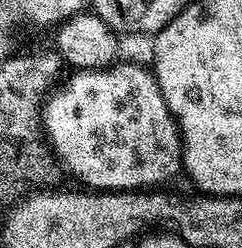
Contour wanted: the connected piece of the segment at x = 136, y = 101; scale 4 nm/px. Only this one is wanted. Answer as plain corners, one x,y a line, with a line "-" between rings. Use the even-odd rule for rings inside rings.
114,62
102,68
83,68
74,71
73,77
66,82
65,88
58,87
50,91
47,99
44,101
41,110
41,127
45,134
45,139
55,157
56,163
61,164
77,180
82,180
82,185
88,186
93,190
112,190
114,192
123,192
126,190
153,190
158,186
165,186
168,180
173,180
183,168
183,139
181,130
177,126
177,120
171,114
167,102
157,85
157,78
148,67
141,64
121,64

